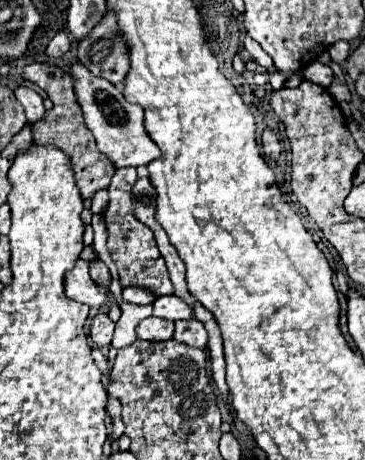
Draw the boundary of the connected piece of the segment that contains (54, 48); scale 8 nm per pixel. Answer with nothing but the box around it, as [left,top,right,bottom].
[47,29,71,57]

